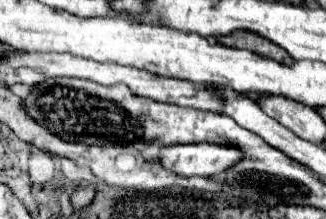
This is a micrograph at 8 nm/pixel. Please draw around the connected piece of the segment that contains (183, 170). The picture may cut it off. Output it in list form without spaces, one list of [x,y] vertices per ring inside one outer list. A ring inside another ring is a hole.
[[[179,144],[161,148],[159,162],[163,168],[181,176],[223,174],[243,158],[243,150],[233,144]]]

